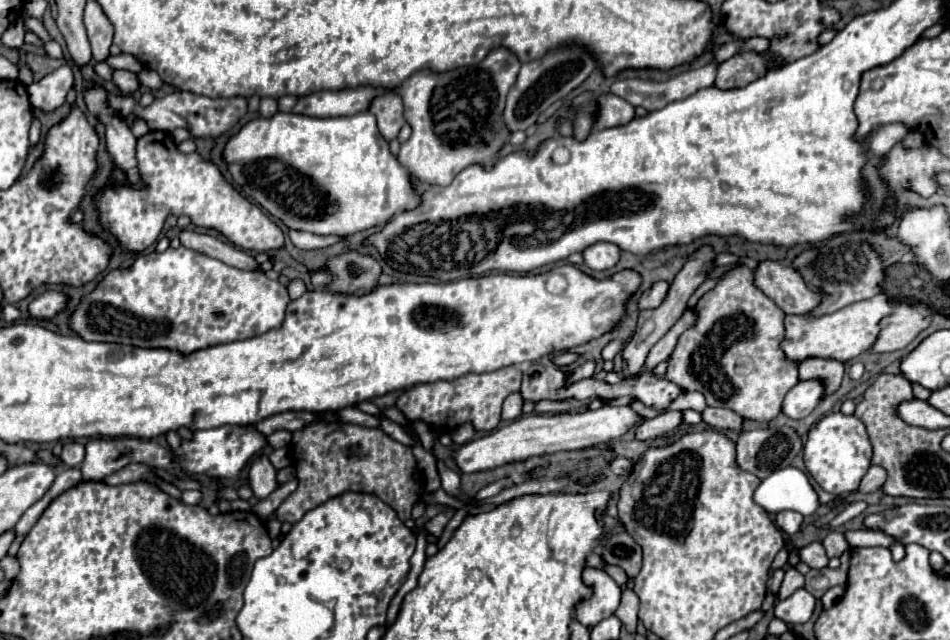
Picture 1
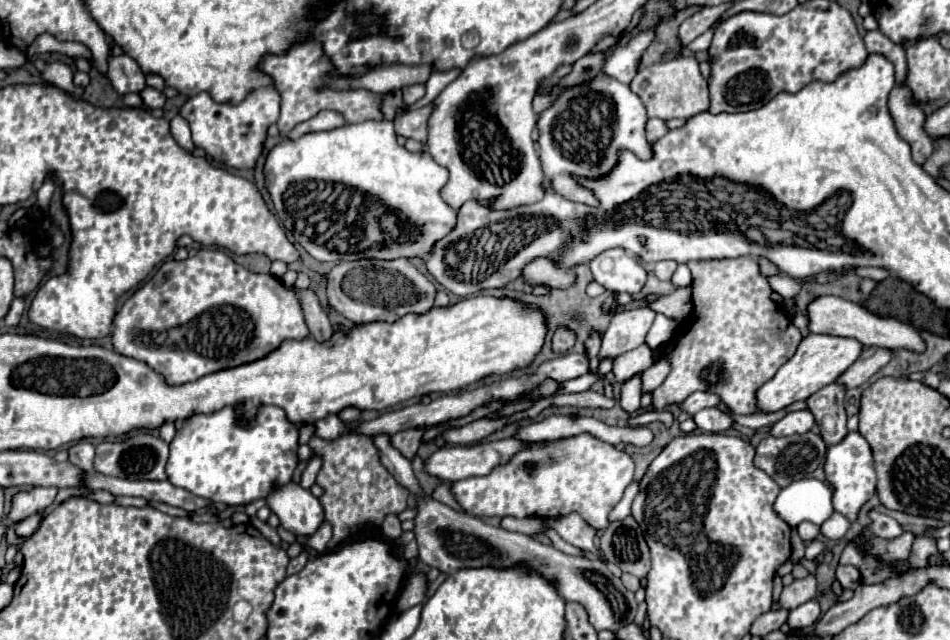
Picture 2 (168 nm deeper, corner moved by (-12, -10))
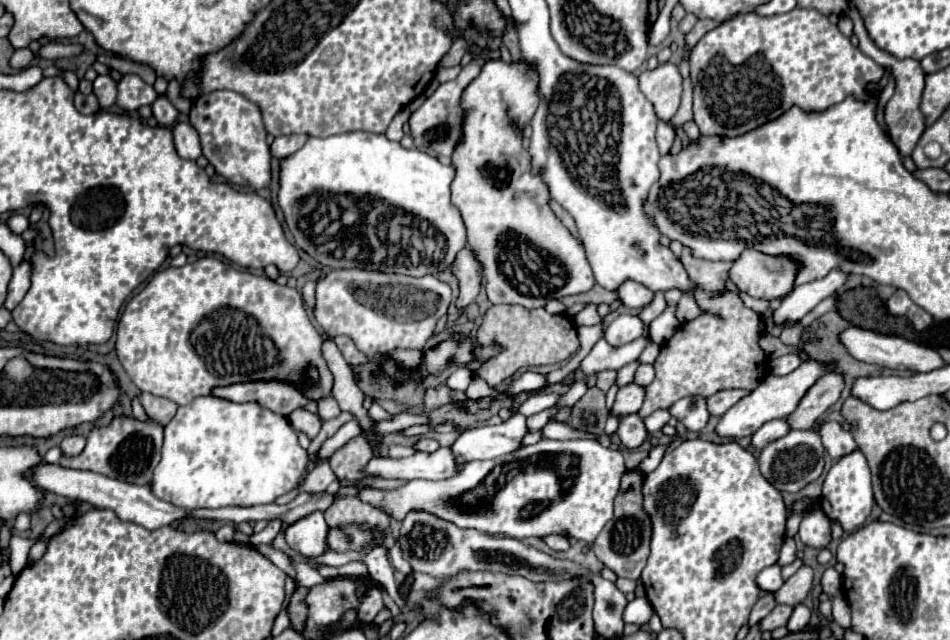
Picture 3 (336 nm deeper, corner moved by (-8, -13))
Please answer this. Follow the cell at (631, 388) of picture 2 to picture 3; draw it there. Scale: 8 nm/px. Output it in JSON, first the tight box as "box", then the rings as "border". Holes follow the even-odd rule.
{"box":[617,415,649,449],"border":[[[627,415],[625,419],[619,421],[617,435],[621,439],[621,445],[625,445],[627,449],[635,449],[647,441],[649,431],[639,415]]]}

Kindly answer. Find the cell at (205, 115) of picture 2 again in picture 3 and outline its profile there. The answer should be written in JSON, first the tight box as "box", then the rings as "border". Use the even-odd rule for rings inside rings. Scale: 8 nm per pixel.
{"box":[189,91,271,189],"border":[[[215,91],[213,95],[203,95],[193,103],[189,123],[197,129],[201,137],[203,155],[209,163],[223,175],[229,183],[265,189],[271,183],[271,155],[269,145],[265,141],[265,125],[255,103],[249,103],[243,95],[235,91]]]}

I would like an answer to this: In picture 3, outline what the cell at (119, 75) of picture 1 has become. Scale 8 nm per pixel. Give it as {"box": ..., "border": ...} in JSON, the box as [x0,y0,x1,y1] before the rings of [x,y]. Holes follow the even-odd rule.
{"box":[153,95,179,127],"border":[[[163,95],[161,99],[157,99],[157,103],[153,103],[153,115],[157,119],[157,123],[161,127],[173,127],[177,123],[179,111],[173,107],[173,103]]]}

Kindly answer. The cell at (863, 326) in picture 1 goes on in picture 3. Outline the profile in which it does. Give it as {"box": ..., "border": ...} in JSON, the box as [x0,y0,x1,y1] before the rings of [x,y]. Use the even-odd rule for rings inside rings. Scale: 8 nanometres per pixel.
{"box":[715,359,831,439],"border":[[[809,359],[805,363],[801,363],[799,369],[795,369],[793,373],[785,375],[785,377],[775,377],[775,375],[767,375],[757,389],[753,389],[753,393],[749,393],[745,399],[741,399],[739,403],[735,403],[717,423],[715,433],[719,437],[727,437],[727,439],[741,439],[747,435],[753,435],[763,423],[773,421],[773,419],[785,419],[789,413],[795,411],[797,403],[801,401],[801,397],[805,395],[805,391],[823,375],[829,373],[831,367],[825,367],[821,363],[817,363],[815,359]]]}

